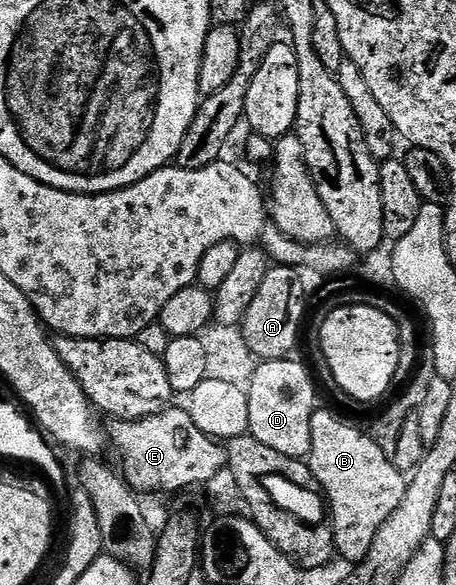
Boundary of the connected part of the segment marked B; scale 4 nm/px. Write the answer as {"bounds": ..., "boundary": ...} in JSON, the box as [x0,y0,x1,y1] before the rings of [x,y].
{"bounds":[308,409,407,564],"boundary":[[[315,409],[308,463],[328,503],[336,551],[355,564],[366,559],[378,529],[402,507],[406,499],[407,475],[405,478],[390,463],[390,458],[391,455],[379,448],[365,429],[349,426],[330,410]]]}

